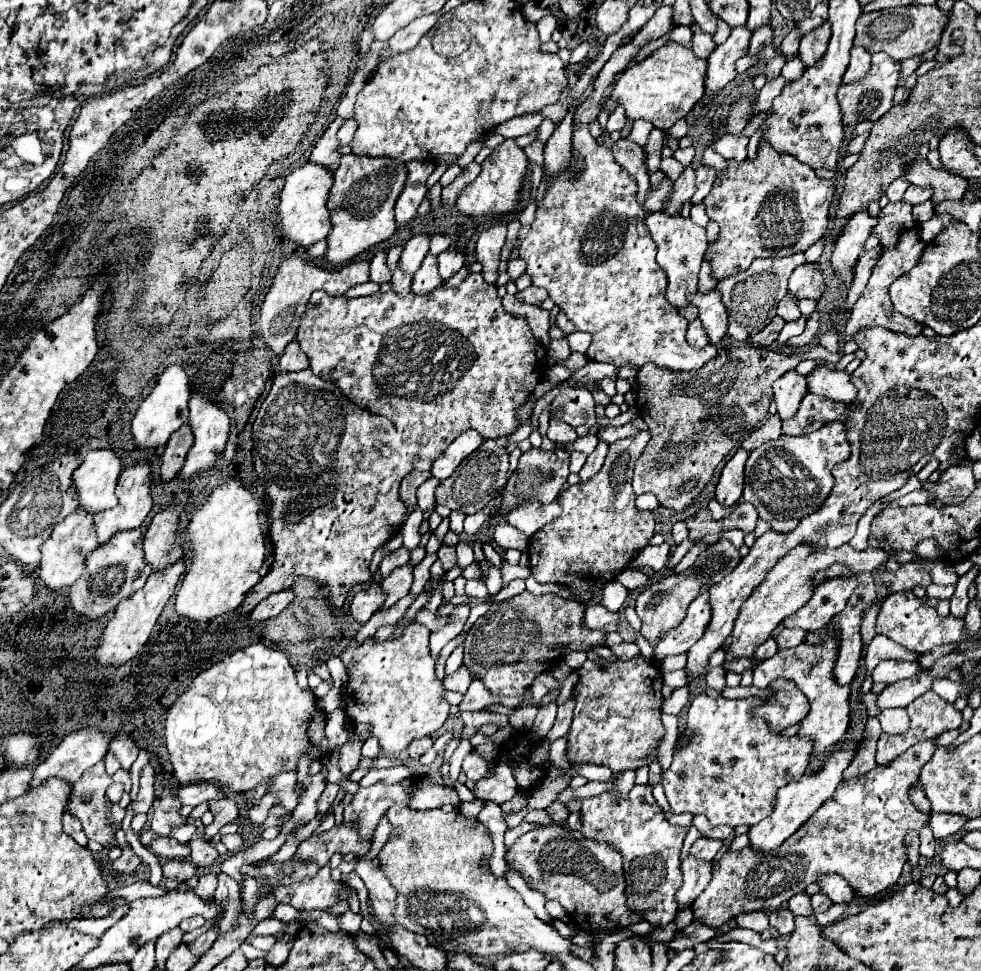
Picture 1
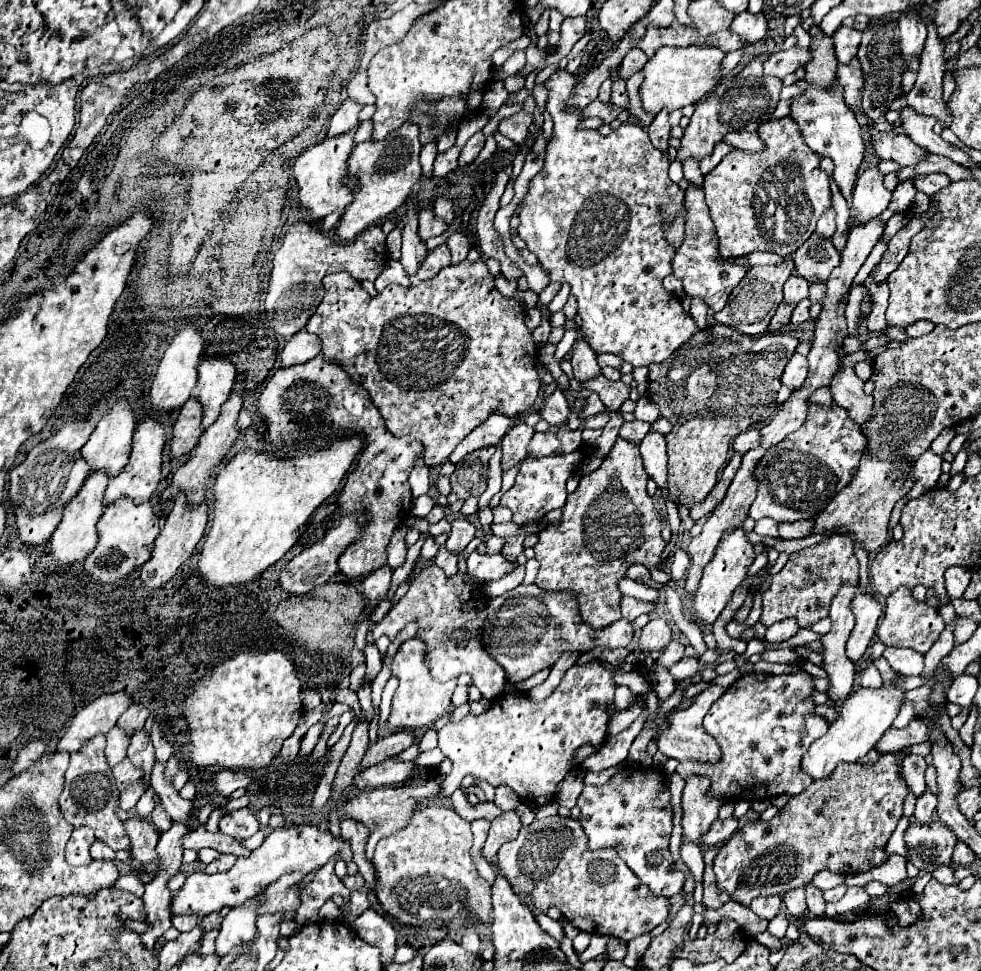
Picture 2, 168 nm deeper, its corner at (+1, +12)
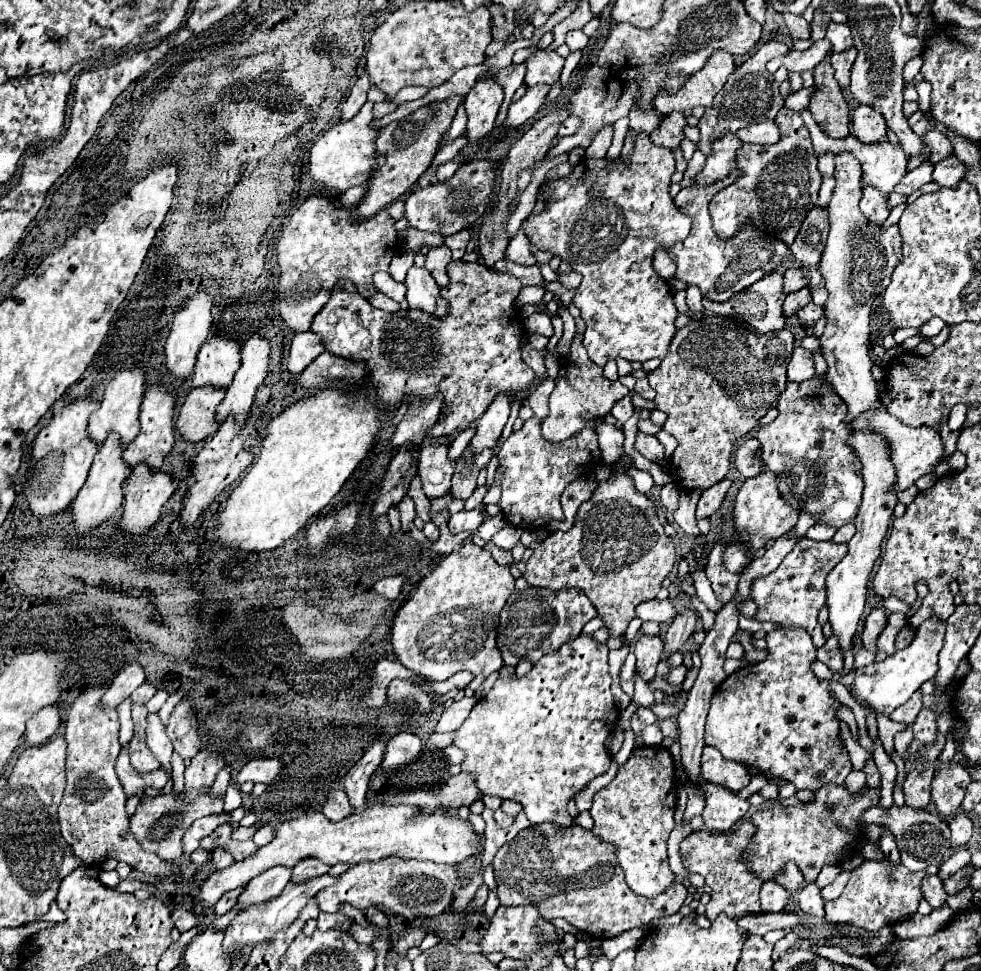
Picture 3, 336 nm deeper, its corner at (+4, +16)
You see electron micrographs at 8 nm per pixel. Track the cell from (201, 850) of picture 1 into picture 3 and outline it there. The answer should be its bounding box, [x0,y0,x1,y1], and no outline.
[145,714,173,770]

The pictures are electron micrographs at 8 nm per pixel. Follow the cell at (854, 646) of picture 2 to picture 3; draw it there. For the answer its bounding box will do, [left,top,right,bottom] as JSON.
[861,608,887,654]

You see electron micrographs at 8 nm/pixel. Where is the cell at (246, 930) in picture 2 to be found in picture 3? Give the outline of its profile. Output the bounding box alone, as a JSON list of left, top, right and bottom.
[237,866,293,906]

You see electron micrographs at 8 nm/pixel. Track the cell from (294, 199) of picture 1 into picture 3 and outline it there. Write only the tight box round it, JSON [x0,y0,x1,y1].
[311,102,385,194]

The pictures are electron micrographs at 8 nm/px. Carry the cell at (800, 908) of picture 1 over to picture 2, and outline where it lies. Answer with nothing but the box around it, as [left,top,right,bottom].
[806,884,824,916]

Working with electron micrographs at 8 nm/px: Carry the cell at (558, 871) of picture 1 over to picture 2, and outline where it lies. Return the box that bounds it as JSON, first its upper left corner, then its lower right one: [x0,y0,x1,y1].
[496,818,668,940]

